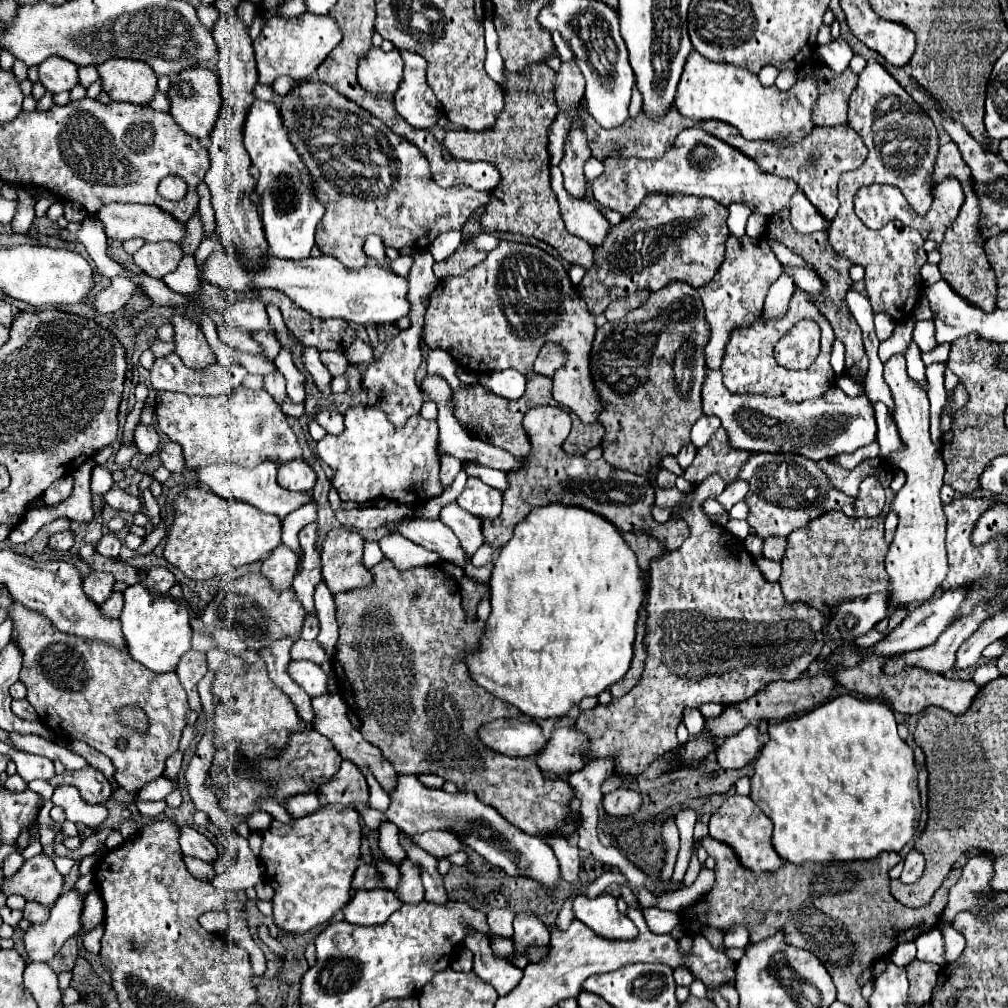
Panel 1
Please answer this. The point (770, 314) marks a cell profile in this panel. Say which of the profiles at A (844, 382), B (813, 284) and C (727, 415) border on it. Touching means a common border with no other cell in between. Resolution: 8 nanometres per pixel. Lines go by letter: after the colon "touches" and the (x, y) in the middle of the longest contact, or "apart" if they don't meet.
A: apart
B: touches (791, 277)
C: apart

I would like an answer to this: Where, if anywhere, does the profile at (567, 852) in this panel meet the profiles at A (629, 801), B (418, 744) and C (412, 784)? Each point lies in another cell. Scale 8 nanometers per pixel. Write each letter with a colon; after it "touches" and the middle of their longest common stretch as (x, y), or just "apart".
A: apart
B: touches (559, 833)
C: touches (555, 855)

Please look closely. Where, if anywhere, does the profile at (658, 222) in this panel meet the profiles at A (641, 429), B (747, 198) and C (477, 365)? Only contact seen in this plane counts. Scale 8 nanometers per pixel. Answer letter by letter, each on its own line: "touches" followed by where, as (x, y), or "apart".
A: touches (678, 280)
B: touches (677, 194)
C: touches (584, 301)

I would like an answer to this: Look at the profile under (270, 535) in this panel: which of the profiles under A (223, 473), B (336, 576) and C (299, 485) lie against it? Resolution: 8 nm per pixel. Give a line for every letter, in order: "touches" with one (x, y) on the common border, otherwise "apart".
A: touches (239, 501)
B: apart
C: apart

